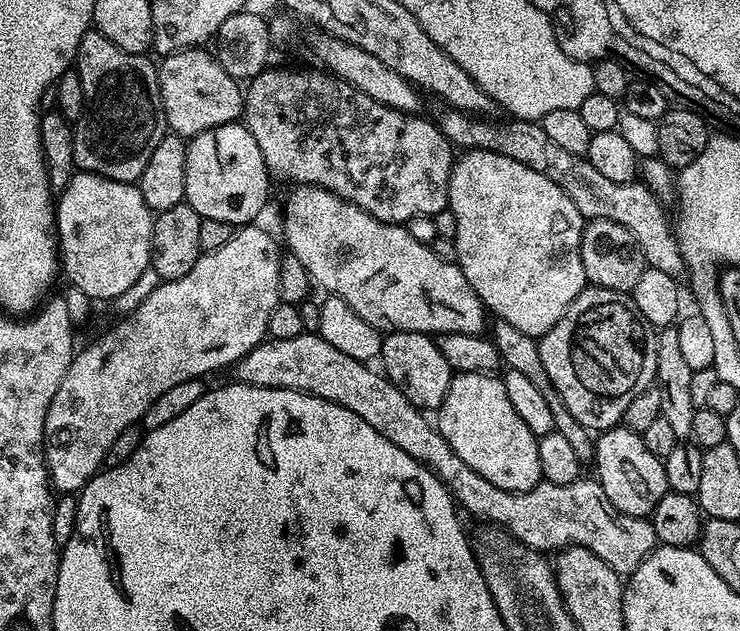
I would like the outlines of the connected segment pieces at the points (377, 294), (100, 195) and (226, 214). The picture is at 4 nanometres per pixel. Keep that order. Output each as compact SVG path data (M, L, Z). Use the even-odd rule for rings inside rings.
M296 186L293 189L293 192L288 196L288 201L284 204L285 241L283 240L283 243L286 248L286 243L288 243L287 251L291 256L298 258L298 262L302 262L302 266L308 271L309 281L313 285L321 284L326 290L325 293L342 298L342 302L346 302L346 306L350 306L350 310L354 310L354 314L358 314L358 318L370 322L372 328L384 334L389 332L423 332L425 334L457 332L458 334L474 334L478 336L485 331L485 306L478 298L475 290L470 286L470 282L466 282L466 274L462 274L459 263L442 262L442 258L438 258L438 254L434 254L432 247L418 242L415 238L410 238L410 234L401 225L383 224L378 218L374 218L366 210L362 210L357 204L353 204L351 200L346 200L329 189L319 186Z
M77 171L70 178L70 182L65 186L64 191L59 193L58 199L54 204L56 214L55 233L58 237L58 256L62 261L62 272L68 275L68 284L71 287L82 290L82 294L86 294L93 302L100 300L112 300L115 296L124 296L140 279L144 276L144 271L149 271L152 262L152 222L154 213L146 206L146 202L142 198L139 187L135 183L127 184L126 182L118 182L111 180L105 176L99 176L93 172Z
M243 122L214 126L187 141L184 199L203 219L248 226L268 204L268 167Z

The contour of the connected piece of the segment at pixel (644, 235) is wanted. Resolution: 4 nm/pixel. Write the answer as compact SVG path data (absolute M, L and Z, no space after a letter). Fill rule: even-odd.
M444 110L440 120L438 119L438 127L440 133L457 149L481 148L483 152L497 152L506 158L514 158L514 162L522 162L522 166L530 166L530 170L538 170L538 174L550 178L550 182L557 184L568 195L570 202L574 202L574 206L578 206L581 216L588 220L609 220L626 226L626 230L630 230L630 234L634 234L634 242L644 253L644 263L647 267L662 270L662 274L670 274L677 278L683 277L686 261L683 254L680 253L680 244L676 241L673 225L670 220L668 224L667 218L664 217L663 208L665 207L661 204L661 201L656 199L656 196L643 182L630 184L610 182L610 178L605 178L604 175L598 174L598 170L594 170L594 166L588 159L566 154L566 150L559 148L547 136L546 130L540 128L539 123L515 118L509 119L509 121L509 124L491 124L488 118L481 118L476 114Z

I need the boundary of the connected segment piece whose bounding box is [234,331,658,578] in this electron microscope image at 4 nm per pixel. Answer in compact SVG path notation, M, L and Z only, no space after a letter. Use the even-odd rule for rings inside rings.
M304 331L298 338L265 339L254 350L247 352L241 360L236 361L234 371L236 371L235 379L239 383L253 384L263 388L298 390L335 404L341 404L346 410L358 414L358 418L362 418L362 422L370 422L370 426L374 426L374 430L378 430L382 438L390 438L390 442L394 442L398 450L406 450L410 458L414 458L422 466L429 468L447 486L453 500L465 513L468 511L470 515L484 520L480 522L491 522L493 525L504 528L515 540L521 540L525 546L536 552L552 554L573 545L589 548L594 554L598 554L598 558L602 558L602 562L606 562L606 566L613 568L622 578L627 578L641 562L652 555L657 547L658 541L656 535L652 533L651 519L643 516L627 516L625 512L618 510L606 498L606 490L602 490L600 481L595 478L589 478L589 480L581 478L566 486L541 482L528 492L507 492L494 486L494 482L486 482L486 478L470 470L466 462L462 462L462 458L454 454L450 442L442 438L435 423L429 417L427 420L424 417L427 415L421 409L415 408L406 398L406 394L402 394L402 390L395 388L387 376L381 374L377 369L376 373L365 361L350 358L350 354L342 354L342 350L334 350L334 346L330 346L330 342L326 342L318 334Z

